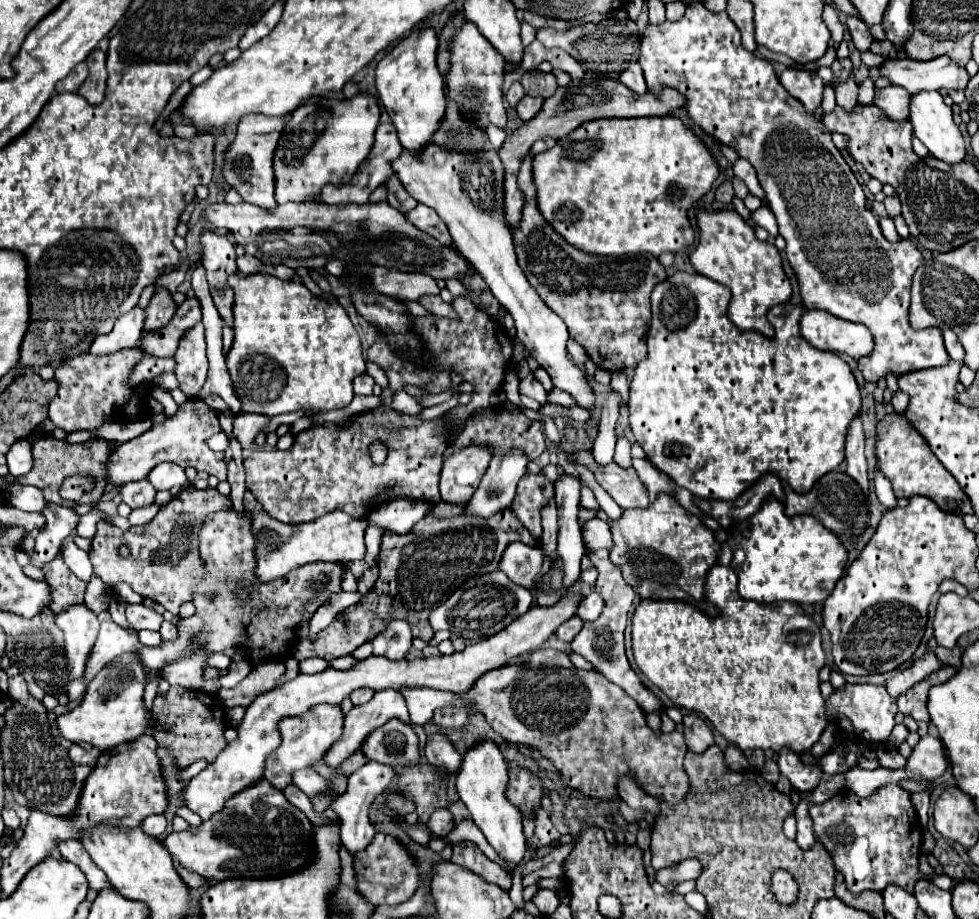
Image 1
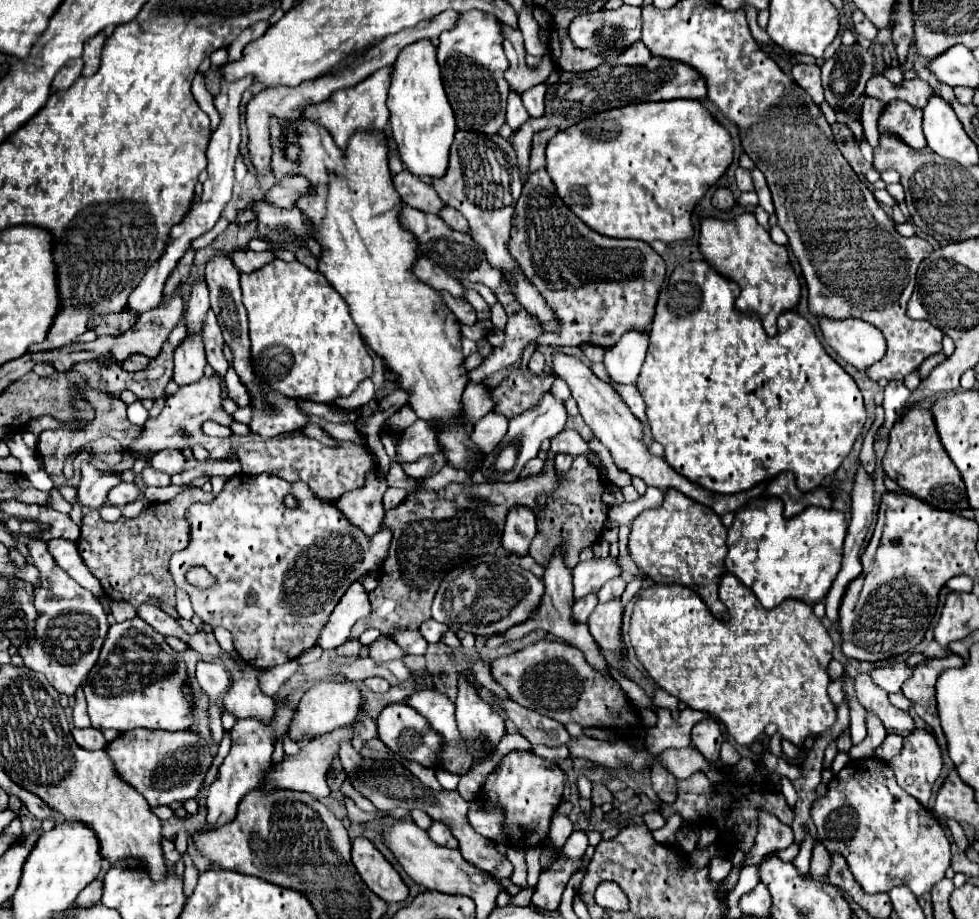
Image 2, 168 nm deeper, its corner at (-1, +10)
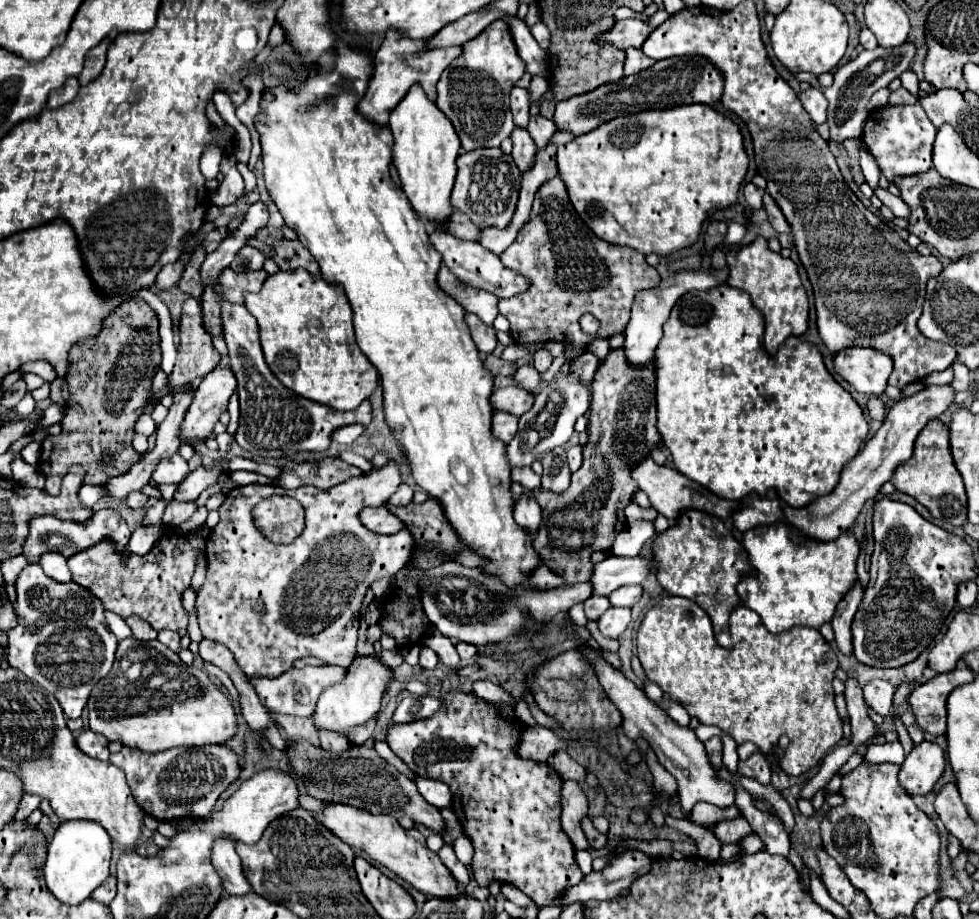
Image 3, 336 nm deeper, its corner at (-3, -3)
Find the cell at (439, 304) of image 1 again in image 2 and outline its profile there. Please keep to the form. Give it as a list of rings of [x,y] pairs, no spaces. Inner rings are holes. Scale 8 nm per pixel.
[[[443,292],[443,300],[447,302],[449,310],[459,318],[459,322],[461,322],[461,324],[467,324],[467,326],[477,324],[475,308],[473,308],[467,300],[463,300],[463,298],[455,298],[455,296],[451,296],[449,292]]]

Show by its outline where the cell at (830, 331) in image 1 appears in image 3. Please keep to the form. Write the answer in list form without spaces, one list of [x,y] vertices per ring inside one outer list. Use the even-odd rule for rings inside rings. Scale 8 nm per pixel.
[[[847,347],[833,357],[835,371],[859,393],[881,395],[893,369],[891,357],[869,347]]]

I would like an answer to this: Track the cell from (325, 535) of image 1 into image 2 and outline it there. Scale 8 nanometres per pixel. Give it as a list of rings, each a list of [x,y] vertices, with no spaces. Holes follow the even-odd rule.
[[[373,468],[373,472],[365,476],[365,486],[353,492],[345,492],[335,506],[349,518],[353,526],[361,528],[367,536],[373,536],[381,528],[381,520],[385,516],[383,510],[385,490],[387,480]]]

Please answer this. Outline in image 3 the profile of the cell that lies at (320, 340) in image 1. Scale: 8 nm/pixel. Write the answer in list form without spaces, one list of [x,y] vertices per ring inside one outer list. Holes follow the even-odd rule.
[[[305,269],[277,271],[267,277],[259,293],[247,293],[245,307],[257,319],[261,349],[269,369],[293,393],[333,409],[355,409],[375,391],[377,369],[367,361],[355,341],[353,311],[341,289],[327,285],[327,281],[309,275]]]

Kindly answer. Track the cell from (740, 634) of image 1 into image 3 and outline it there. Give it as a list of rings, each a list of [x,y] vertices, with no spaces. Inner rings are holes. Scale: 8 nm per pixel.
[[[663,597],[645,613],[645,619],[641,621],[637,631],[637,657],[649,681],[657,683],[663,693],[681,703],[691,717],[697,717],[705,725],[721,727],[737,741],[737,745],[747,741],[755,743],[763,755],[769,755],[769,749],[777,743],[777,739],[787,735],[791,743],[781,755],[781,769],[789,775],[801,775],[809,771],[843,737],[831,687],[837,671],[835,651],[813,627],[793,627],[777,635],[769,633],[759,621],[759,615],[745,605],[737,605],[731,611],[731,635],[733,649],[725,653],[725,649],[713,637],[711,620],[699,605],[683,597]]]

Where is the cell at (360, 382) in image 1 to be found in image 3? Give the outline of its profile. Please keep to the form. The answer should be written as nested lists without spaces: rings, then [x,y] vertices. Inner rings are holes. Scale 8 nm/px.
[[[221,303],[221,321],[223,321],[223,339],[229,349],[229,367],[237,379],[237,395],[241,401],[241,419],[239,429],[235,433],[235,441],[245,451],[261,451],[261,449],[281,449],[285,455],[293,455],[297,451],[325,451],[331,441],[331,433],[337,427],[361,423],[371,423],[373,405],[365,399],[353,411],[337,411],[327,405],[317,405],[307,401],[289,389],[285,389],[275,375],[267,369],[263,359],[263,351],[259,345],[257,321],[247,313],[245,305],[239,303]]]

